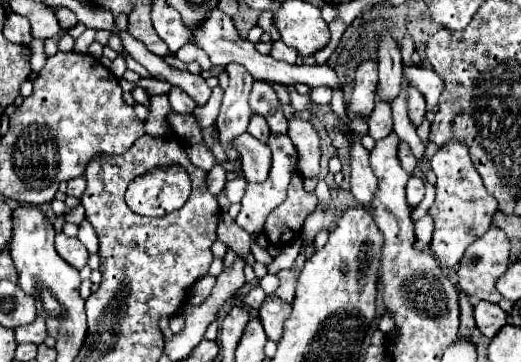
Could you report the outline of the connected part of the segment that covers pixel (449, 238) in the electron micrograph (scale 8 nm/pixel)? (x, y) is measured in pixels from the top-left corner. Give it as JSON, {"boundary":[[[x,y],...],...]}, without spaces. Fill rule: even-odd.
{"boundary":[[[448,141],[446,145],[442,145],[430,159],[430,167],[436,173],[436,199],[428,209],[428,215],[432,215],[434,219],[432,251],[442,267],[454,267],[460,263],[466,247],[472,241],[476,241],[480,235],[484,235],[486,229],[492,227],[492,217],[498,211],[498,203],[486,191],[482,177],[478,175],[474,163],[470,161],[466,143]],[[450,145],[462,145],[462,161],[466,161],[466,165],[458,165],[458,161],[450,161]]]}

